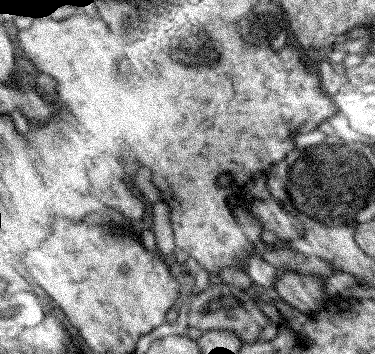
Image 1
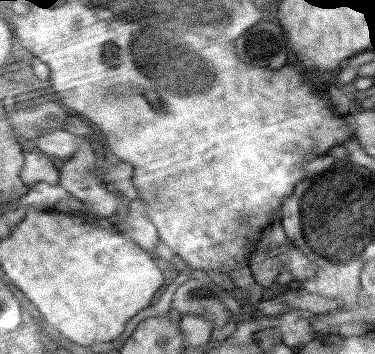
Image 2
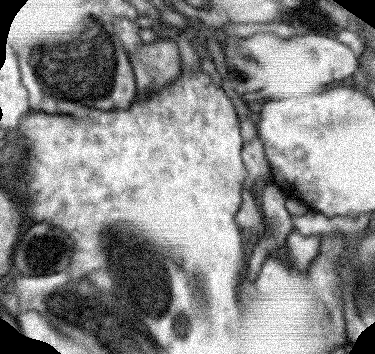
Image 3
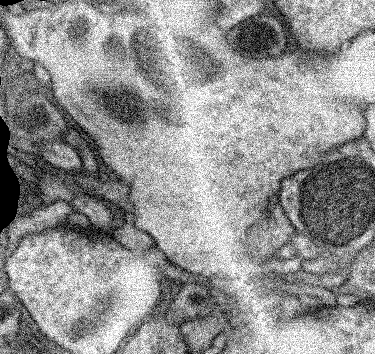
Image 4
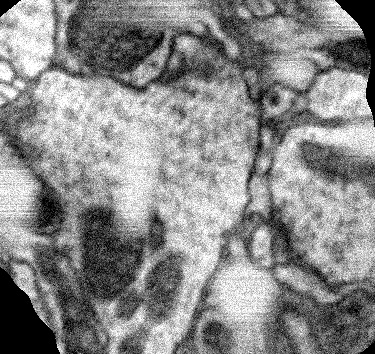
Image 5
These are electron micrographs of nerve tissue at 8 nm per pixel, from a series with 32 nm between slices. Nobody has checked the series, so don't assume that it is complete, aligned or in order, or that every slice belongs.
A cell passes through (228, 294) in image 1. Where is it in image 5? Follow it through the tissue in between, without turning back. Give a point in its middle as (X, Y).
(276, 101)

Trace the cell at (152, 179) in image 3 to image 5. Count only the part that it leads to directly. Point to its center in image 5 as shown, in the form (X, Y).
(171, 172)

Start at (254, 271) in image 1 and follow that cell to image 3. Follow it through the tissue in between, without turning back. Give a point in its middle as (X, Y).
(189, 60)

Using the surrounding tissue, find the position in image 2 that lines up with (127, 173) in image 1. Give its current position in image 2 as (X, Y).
(105, 166)

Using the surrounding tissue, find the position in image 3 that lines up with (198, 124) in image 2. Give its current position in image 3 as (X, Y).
(152, 200)

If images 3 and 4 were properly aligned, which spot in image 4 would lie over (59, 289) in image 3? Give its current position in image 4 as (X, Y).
(216, 15)

